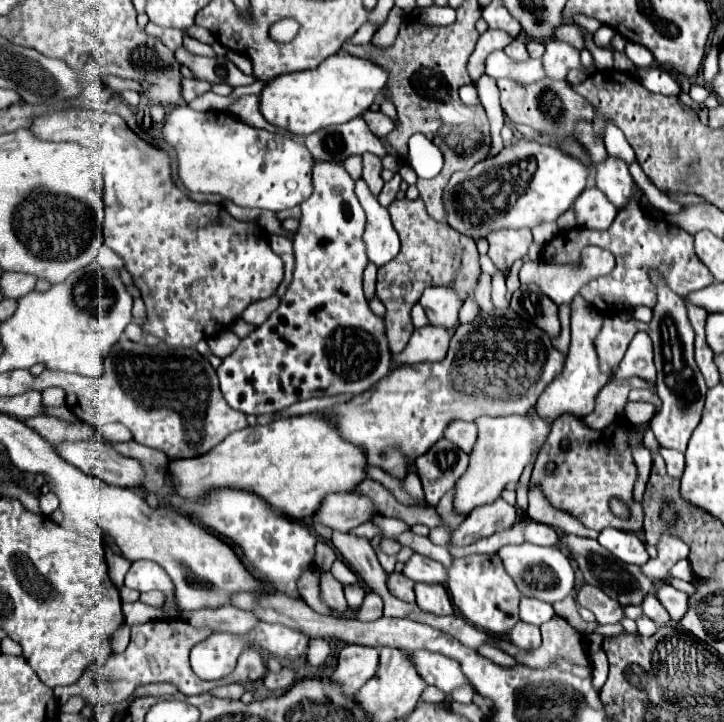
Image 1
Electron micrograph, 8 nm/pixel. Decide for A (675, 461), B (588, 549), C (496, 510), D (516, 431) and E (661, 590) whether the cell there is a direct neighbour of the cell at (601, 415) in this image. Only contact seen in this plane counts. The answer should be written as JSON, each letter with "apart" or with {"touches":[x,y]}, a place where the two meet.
{"A":"apart","B":"apart","C":"apart","D":"apart","E":"apart"}

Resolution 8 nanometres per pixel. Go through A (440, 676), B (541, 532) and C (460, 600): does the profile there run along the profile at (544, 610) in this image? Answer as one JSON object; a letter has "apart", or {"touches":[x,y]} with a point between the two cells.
{"A":"apart","B":"apart","C":{"touches":[518,608]}}

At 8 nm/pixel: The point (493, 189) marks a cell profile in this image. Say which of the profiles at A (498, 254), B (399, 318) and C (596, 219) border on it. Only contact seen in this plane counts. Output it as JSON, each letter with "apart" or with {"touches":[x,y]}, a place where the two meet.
{"A":{"touches":[509,228]},"B":{"touches":[459,232]},"C":{"touches":[579,195]}}

